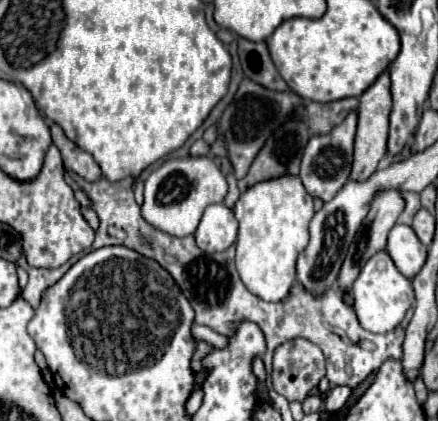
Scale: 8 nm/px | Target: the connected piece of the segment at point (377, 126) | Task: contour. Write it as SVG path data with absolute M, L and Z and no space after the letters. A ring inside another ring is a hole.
M386 70L360 96L358 132L356 132L356 146L354 146L354 164L352 164L352 174L350 174L352 180L366 180L378 168L378 162L384 158L384 154L386 154L386 140L388 140L388 116L390 116L390 108L392 108L390 74Z

